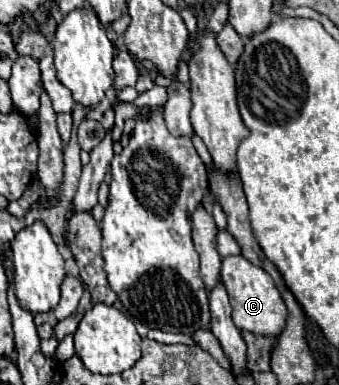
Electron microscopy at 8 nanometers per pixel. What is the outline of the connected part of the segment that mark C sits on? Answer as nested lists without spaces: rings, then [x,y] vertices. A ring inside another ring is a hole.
[[[229,255],[223,259],[223,265],[221,265],[221,283],[229,293],[229,301],[233,307],[233,321],[239,329],[261,333],[267,337],[275,337],[279,335],[279,331],[283,331],[285,319],[287,319],[287,307],[271,275],[265,269],[253,265],[243,255]]]

